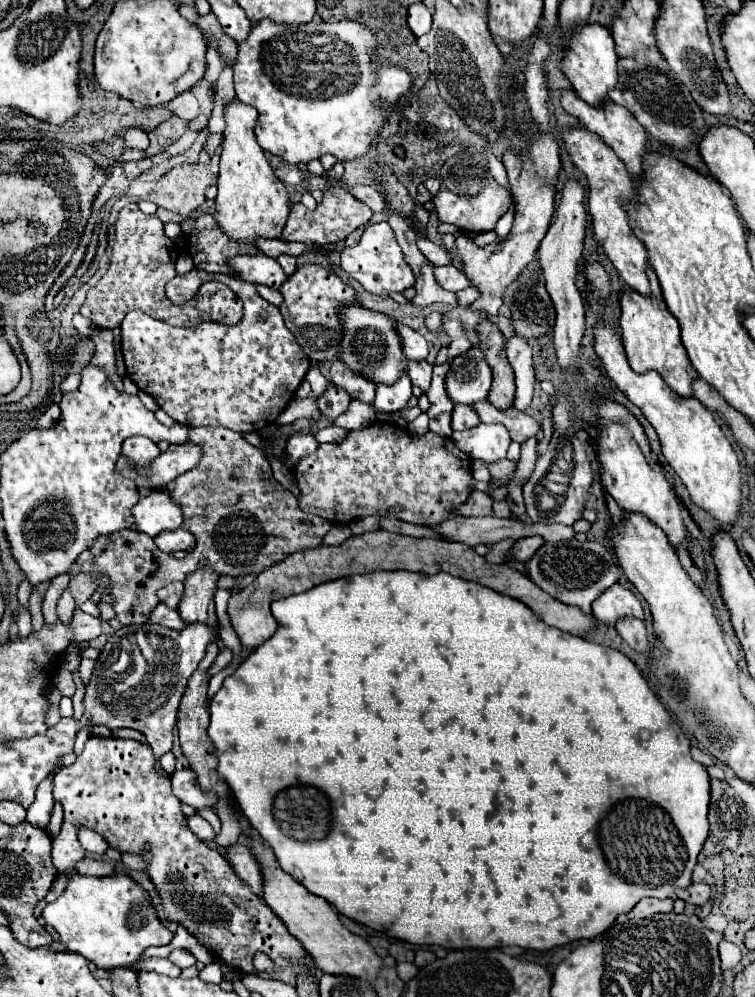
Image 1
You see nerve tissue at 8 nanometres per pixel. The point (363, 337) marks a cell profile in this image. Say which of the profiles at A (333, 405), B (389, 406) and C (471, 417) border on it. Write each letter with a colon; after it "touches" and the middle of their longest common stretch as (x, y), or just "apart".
A: apart
B: touches (394, 383)
C: apart

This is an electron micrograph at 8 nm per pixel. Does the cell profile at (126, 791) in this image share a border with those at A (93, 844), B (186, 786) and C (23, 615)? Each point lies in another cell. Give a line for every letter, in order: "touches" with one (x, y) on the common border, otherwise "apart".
A: touches (94, 830)
B: touches (172, 791)
C: apart

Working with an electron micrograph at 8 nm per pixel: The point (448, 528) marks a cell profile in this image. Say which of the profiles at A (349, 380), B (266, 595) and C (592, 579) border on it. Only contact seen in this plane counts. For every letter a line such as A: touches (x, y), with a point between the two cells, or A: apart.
A: apart
B: touches (460, 542)
C: touches (559, 541)

